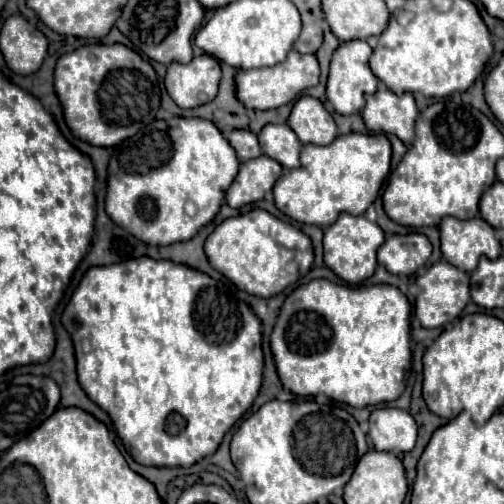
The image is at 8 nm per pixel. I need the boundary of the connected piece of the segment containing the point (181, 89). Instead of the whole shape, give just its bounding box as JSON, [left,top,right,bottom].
[165,54,221,108]

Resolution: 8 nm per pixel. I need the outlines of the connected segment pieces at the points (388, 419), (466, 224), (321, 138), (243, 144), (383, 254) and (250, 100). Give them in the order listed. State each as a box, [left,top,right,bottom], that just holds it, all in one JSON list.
[[369,408,417,454],[439,216,501,272],[289,96,337,144],[227,130,263,160],[377,232,431,274],[235,50,319,110]]

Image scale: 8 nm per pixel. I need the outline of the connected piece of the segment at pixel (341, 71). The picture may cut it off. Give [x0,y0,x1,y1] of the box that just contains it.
[327,40,377,114]

